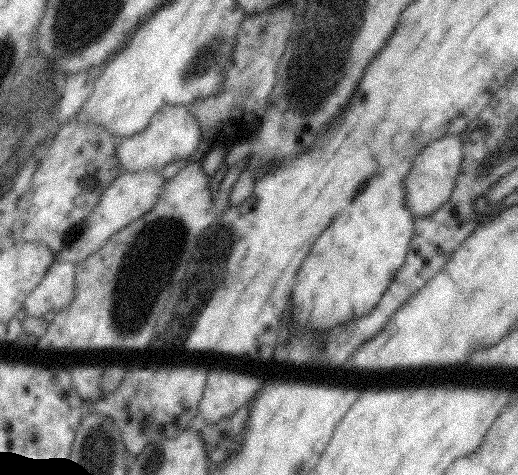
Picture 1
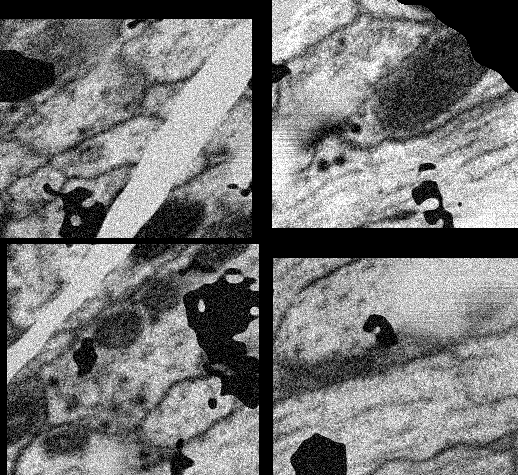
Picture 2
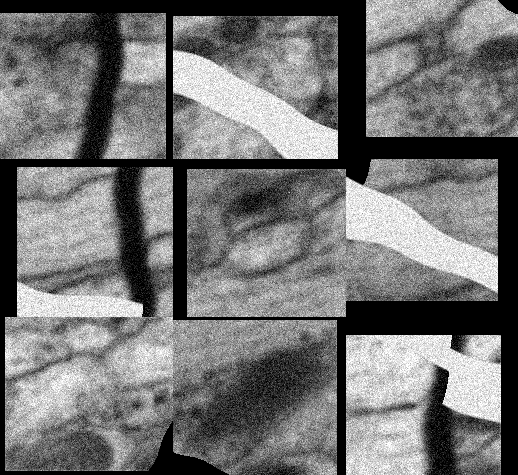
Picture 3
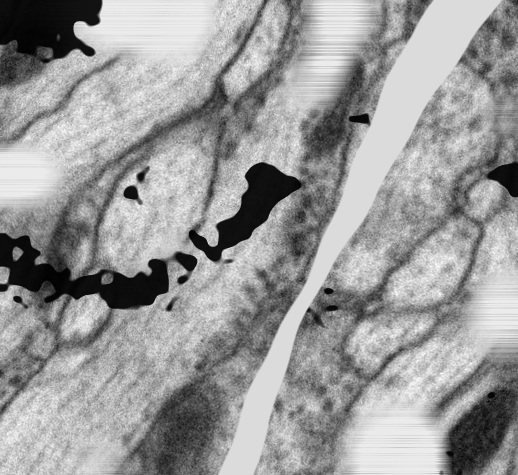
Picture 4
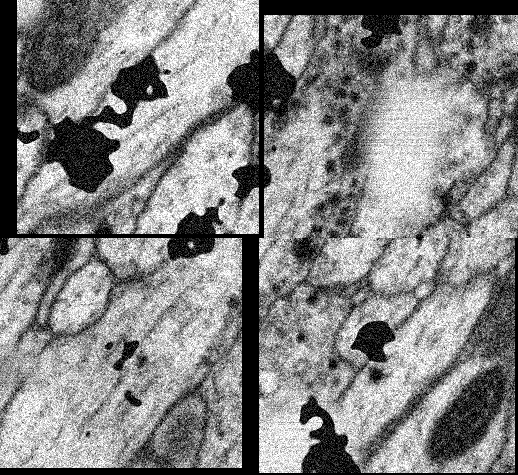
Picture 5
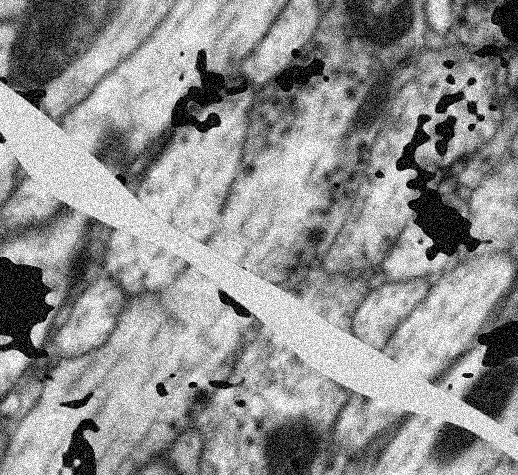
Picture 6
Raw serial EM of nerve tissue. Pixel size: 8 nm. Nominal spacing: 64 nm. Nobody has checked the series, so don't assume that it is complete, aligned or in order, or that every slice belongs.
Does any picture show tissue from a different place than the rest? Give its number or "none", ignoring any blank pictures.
none

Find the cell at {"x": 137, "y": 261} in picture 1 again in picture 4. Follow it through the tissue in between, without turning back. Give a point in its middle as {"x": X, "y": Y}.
{"x": 448, "y": 128}

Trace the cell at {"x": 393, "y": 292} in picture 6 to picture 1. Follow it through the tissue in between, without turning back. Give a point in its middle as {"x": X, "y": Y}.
{"x": 174, "y": 132}

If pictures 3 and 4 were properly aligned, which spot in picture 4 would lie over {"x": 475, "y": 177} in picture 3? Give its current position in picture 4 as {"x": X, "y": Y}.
{"x": 15, "y": 141}

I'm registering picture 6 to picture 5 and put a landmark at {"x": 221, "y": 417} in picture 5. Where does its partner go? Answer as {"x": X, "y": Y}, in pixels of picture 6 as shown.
{"x": 225, "y": 443}

